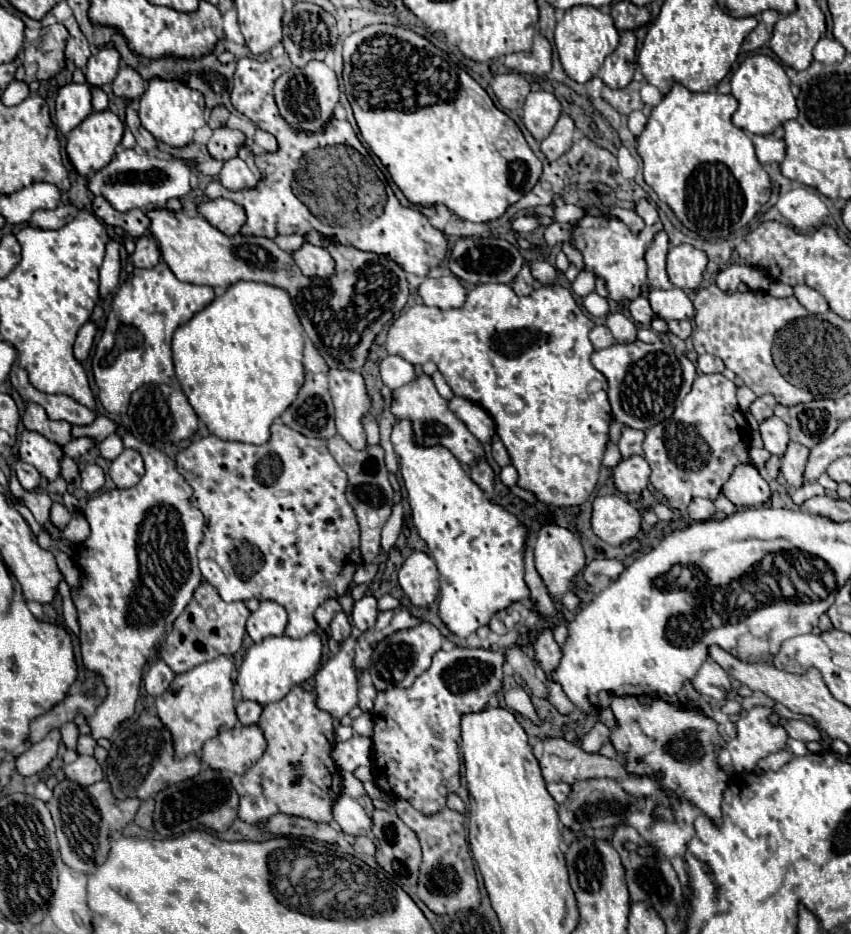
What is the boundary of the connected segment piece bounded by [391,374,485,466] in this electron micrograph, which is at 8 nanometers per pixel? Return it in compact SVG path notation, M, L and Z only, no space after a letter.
M417 374L411 382L403 384L401 388L393 390L393 400L391 400L391 412L397 420L409 420L413 424L413 436L415 442L423 448L427 446L443 446L447 448L455 458L459 458L461 464L471 466L479 458L485 456L485 450L481 442L469 432L465 422L461 422L447 406L447 400L443 400L427 374Z

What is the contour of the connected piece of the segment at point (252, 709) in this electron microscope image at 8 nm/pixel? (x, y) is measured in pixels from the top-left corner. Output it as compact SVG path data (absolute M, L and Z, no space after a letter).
M241 700L241 702L237 702L239 724L257 724L263 708L265 708L263 704L253 702L253 700Z

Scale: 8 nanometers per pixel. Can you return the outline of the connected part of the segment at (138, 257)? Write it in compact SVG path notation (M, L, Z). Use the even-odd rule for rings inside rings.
M141 236L135 246L135 254L129 258L137 268L153 268L161 260L159 246L153 236Z

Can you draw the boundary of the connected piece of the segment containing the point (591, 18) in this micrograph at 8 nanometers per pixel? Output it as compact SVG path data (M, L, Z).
M575 6L567 10L555 26L555 46L563 70L571 80L579 84L585 84L597 76L605 56L609 56L617 48L617 44L619 44L619 32L613 26L611 16L591 6Z

